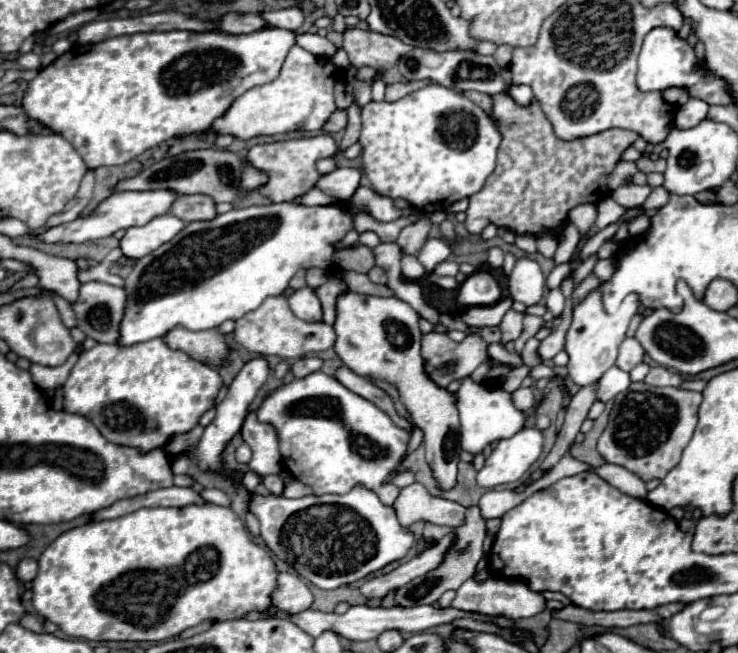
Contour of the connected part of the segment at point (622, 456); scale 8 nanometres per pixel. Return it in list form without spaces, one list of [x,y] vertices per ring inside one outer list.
[[[633,382],[629,390],[615,398],[609,424],[599,438],[597,450],[609,464],[623,466],[643,482],[661,480],[677,466],[683,448],[689,444],[697,426],[701,392],[681,388],[657,388],[645,382]]]

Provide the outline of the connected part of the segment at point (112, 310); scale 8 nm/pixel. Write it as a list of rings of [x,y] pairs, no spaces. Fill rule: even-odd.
[[[87,282],[79,288],[79,298],[71,302],[79,330],[95,342],[115,344],[121,310],[125,310],[125,290],[103,282]]]

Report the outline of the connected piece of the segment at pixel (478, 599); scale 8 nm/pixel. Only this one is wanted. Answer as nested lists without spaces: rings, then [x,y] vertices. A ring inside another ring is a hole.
[[[469,578],[459,586],[457,598],[451,606],[457,606],[459,610],[481,610],[481,614],[509,614],[509,618],[529,618],[543,612],[547,608],[547,600],[541,594],[529,590],[519,580],[489,578],[485,582],[475,582],[473,578]]]

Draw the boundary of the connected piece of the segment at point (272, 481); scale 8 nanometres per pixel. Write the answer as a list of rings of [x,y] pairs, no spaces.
[[[275,474],[275,476],[265,476],[265,478],[263,478],[263,486],[265,486],[271,494],[275,494],[275,496],[283,494],[283,488],[285,488],[281,476],[277,476],[277,474]]]

